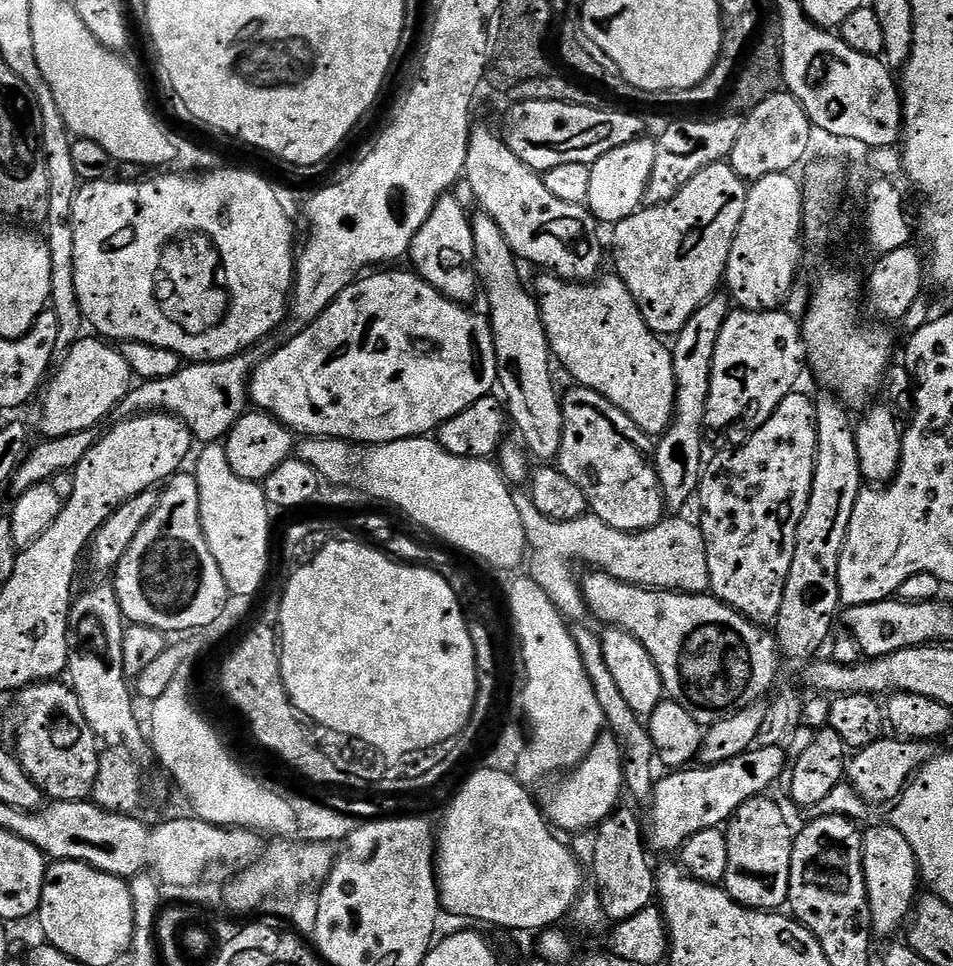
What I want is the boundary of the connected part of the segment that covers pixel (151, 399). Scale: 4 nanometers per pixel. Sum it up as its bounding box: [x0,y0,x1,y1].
[115,338,278,445]

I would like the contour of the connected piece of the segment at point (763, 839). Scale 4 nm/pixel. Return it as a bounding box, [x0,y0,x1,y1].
[722,794,794,910]

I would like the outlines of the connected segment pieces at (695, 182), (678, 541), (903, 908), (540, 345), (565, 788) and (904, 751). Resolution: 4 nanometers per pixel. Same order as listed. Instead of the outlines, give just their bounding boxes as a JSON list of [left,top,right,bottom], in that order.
[[610,162,749,338],[513,490,709,622],[863,826,922,937],[471,214,562,462],[541,732,624,834],[846,738,934,805]]

